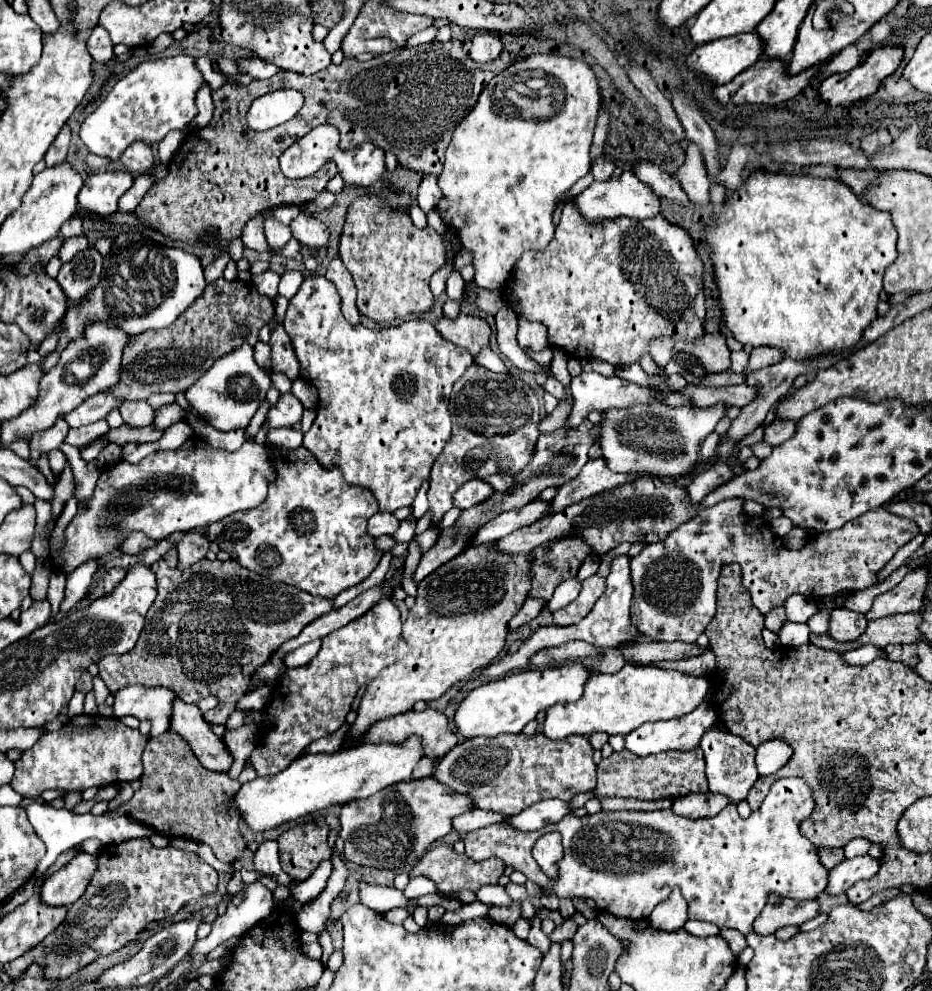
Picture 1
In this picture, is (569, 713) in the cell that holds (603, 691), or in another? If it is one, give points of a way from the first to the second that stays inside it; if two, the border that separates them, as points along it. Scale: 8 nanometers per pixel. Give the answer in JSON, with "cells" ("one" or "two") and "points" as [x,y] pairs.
{"cells":"one","points":[[590,694],[574,712]]}

